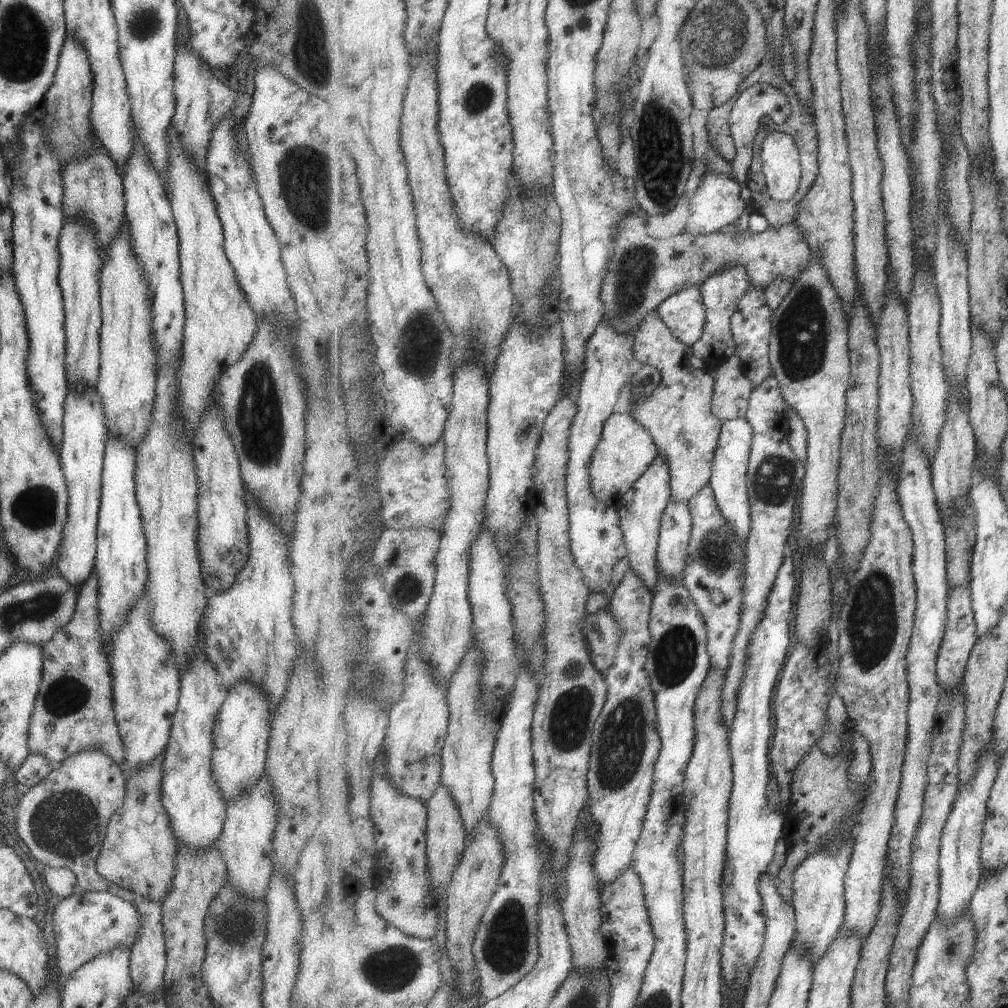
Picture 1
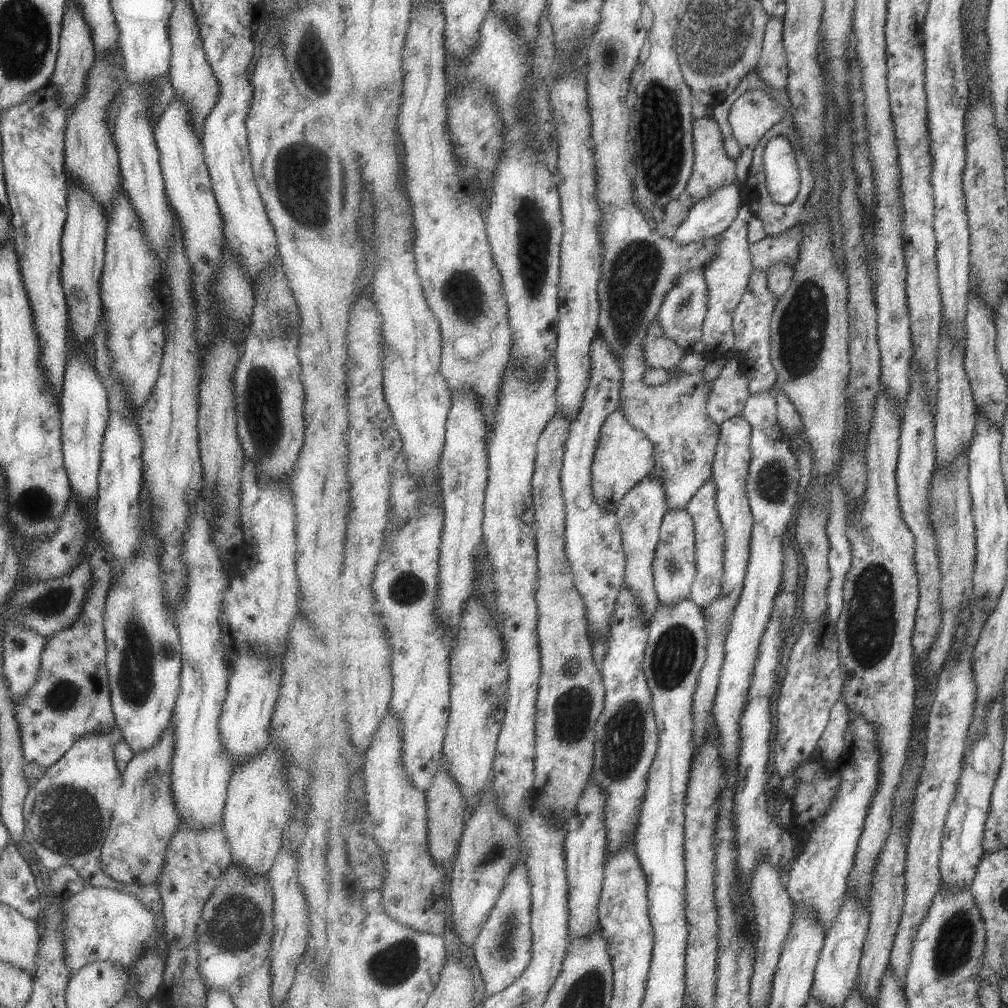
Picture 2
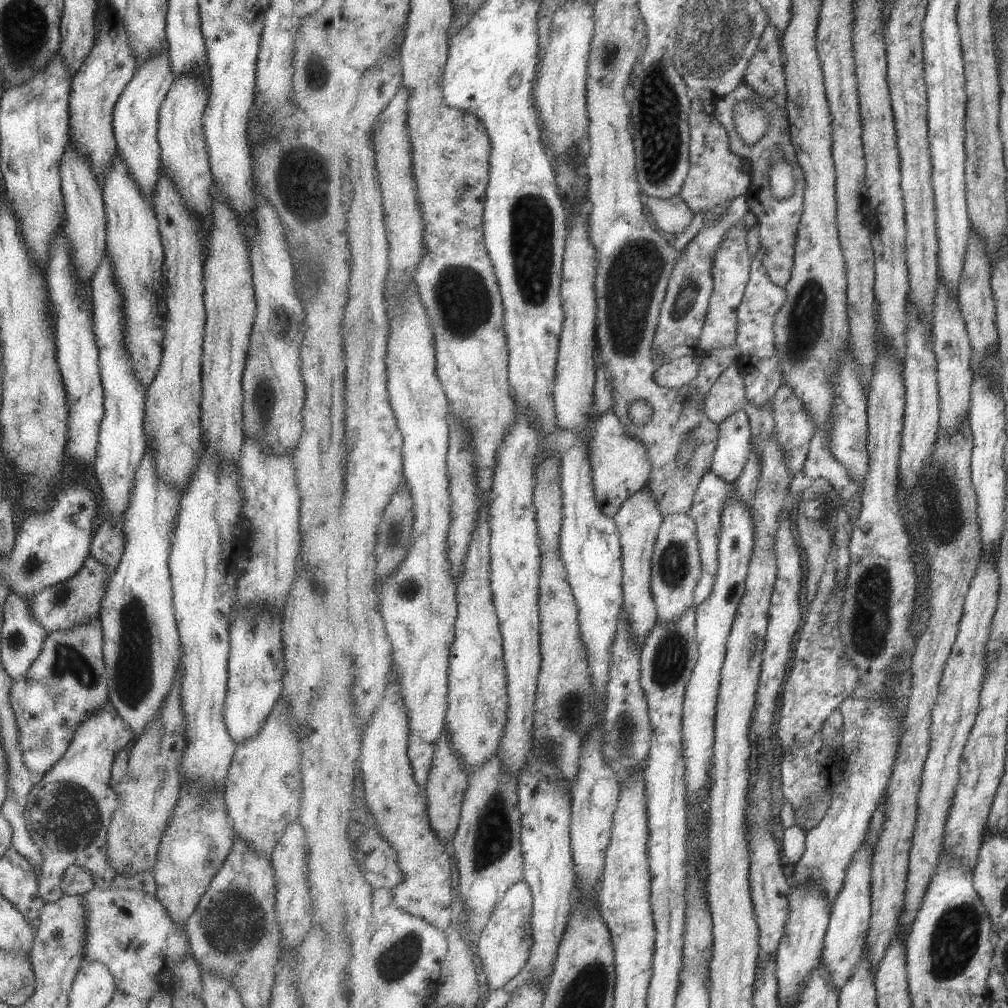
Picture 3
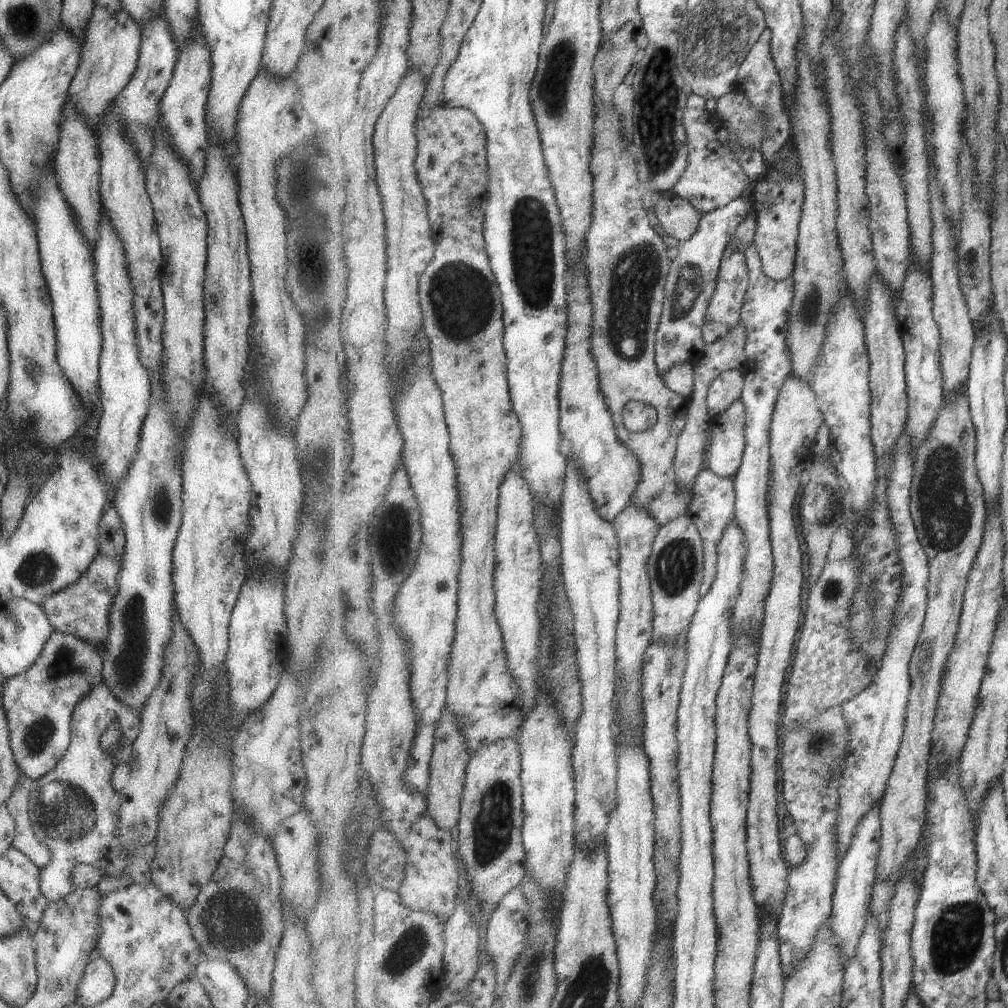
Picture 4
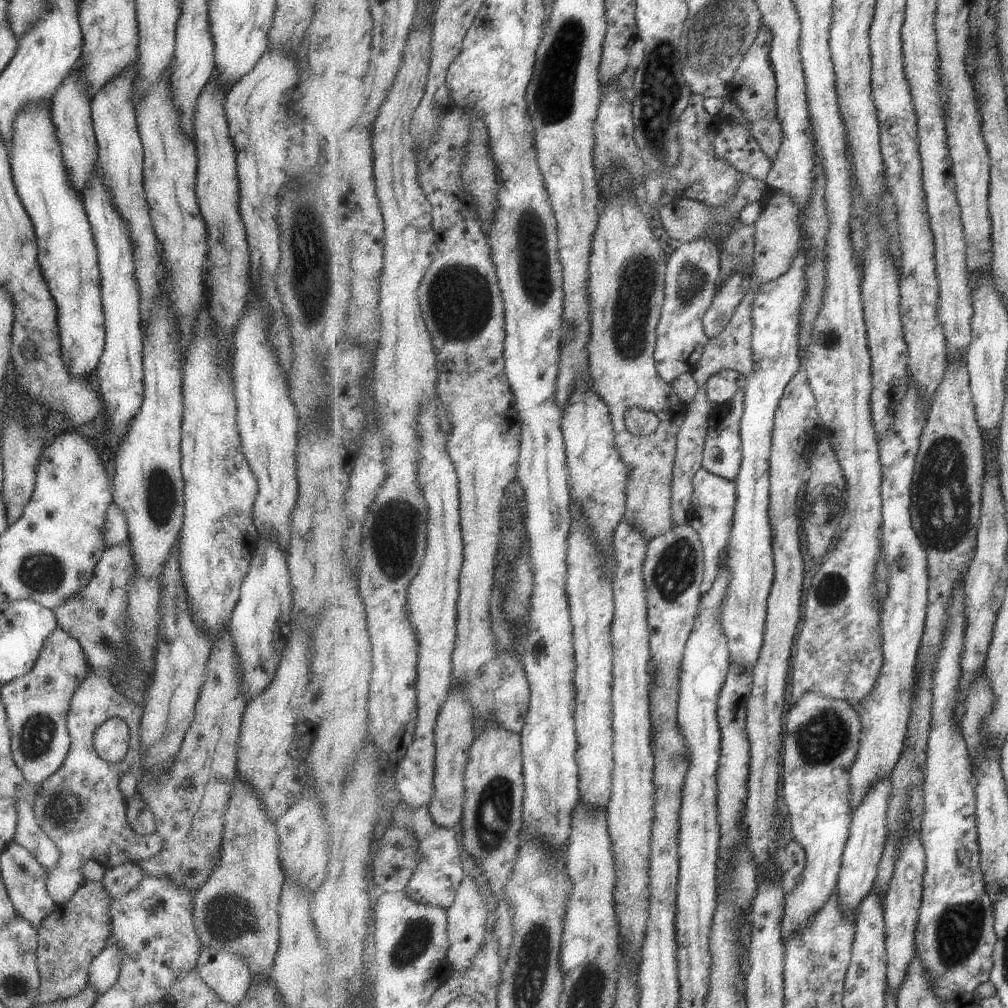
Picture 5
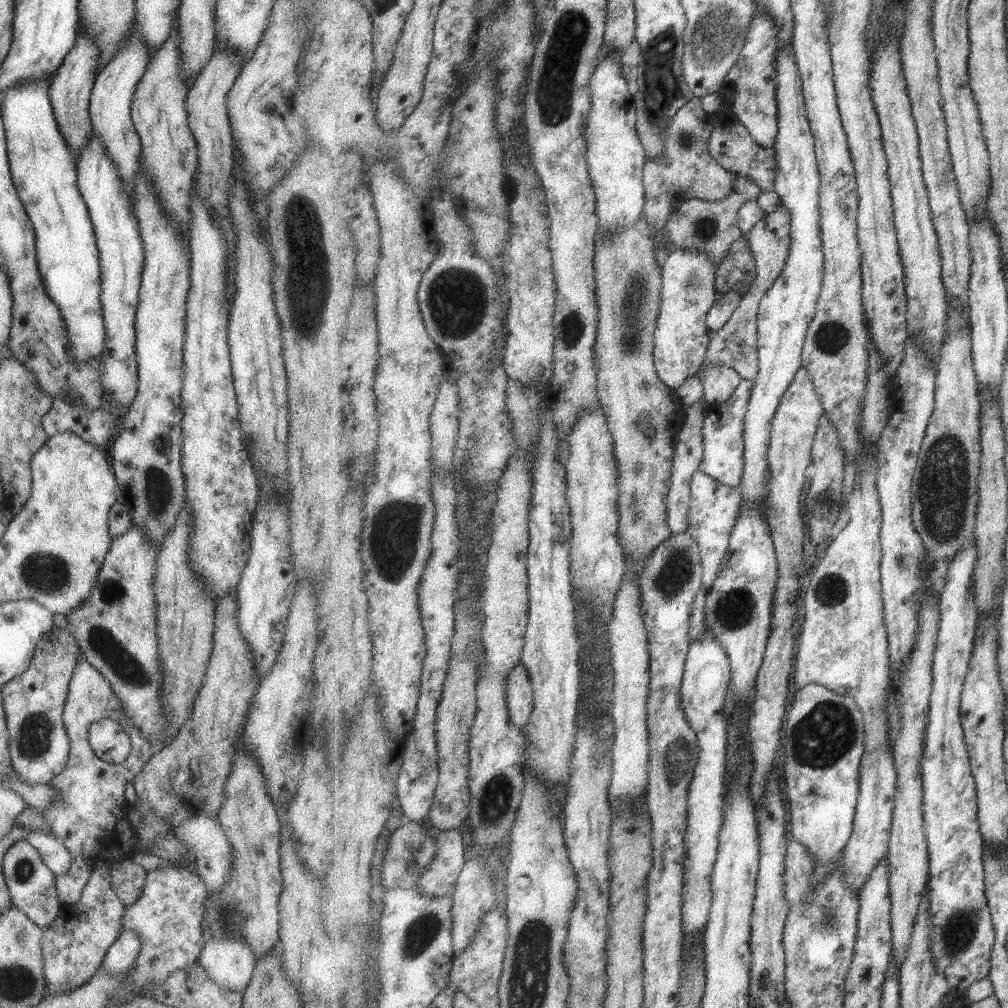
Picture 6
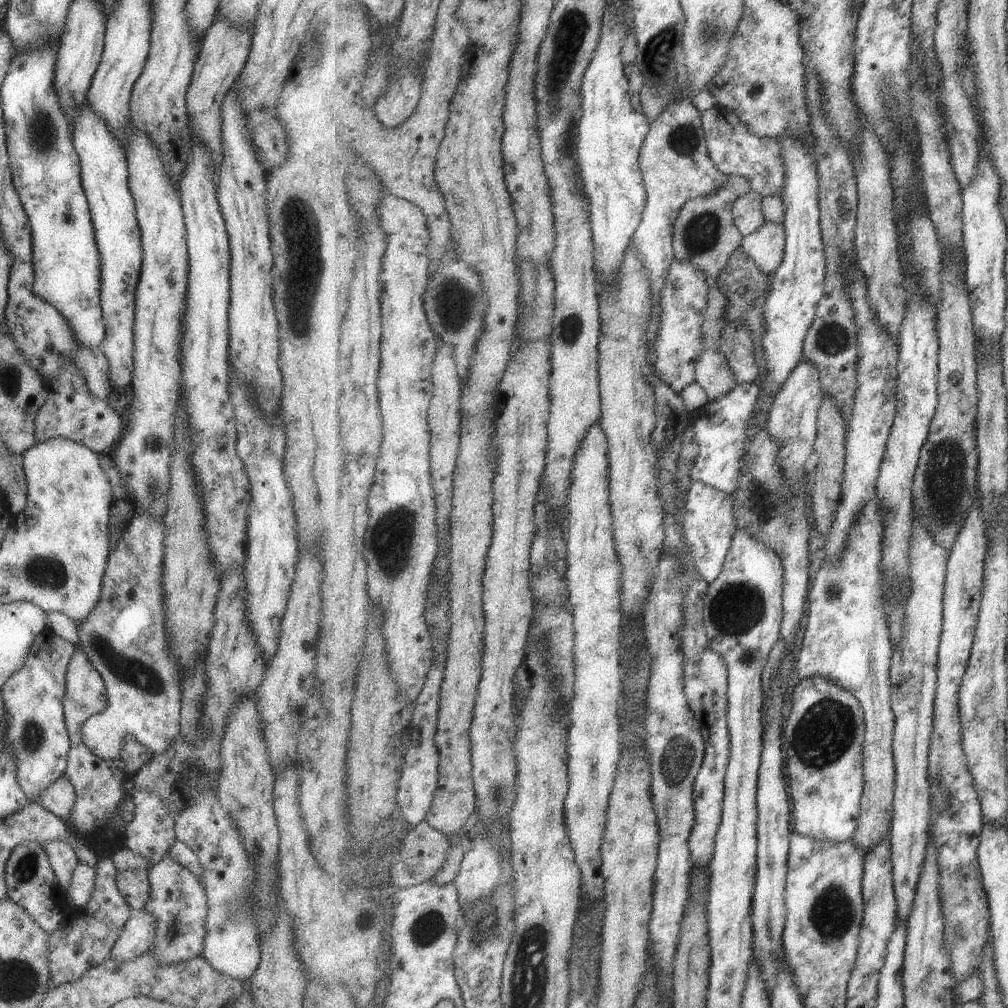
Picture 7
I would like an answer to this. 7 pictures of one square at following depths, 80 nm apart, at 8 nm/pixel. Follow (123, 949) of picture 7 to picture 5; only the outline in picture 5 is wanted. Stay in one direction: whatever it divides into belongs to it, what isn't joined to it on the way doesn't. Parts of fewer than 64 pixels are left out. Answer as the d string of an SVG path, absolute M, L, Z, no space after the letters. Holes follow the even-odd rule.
M107 944L89 963L86 986L92 986L97 995L109 990L117 978L123 957L116 944Z

